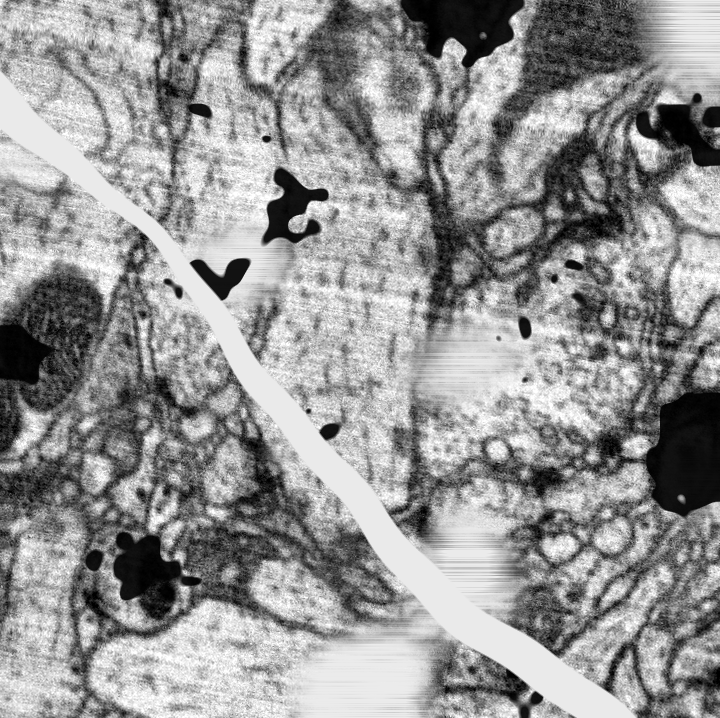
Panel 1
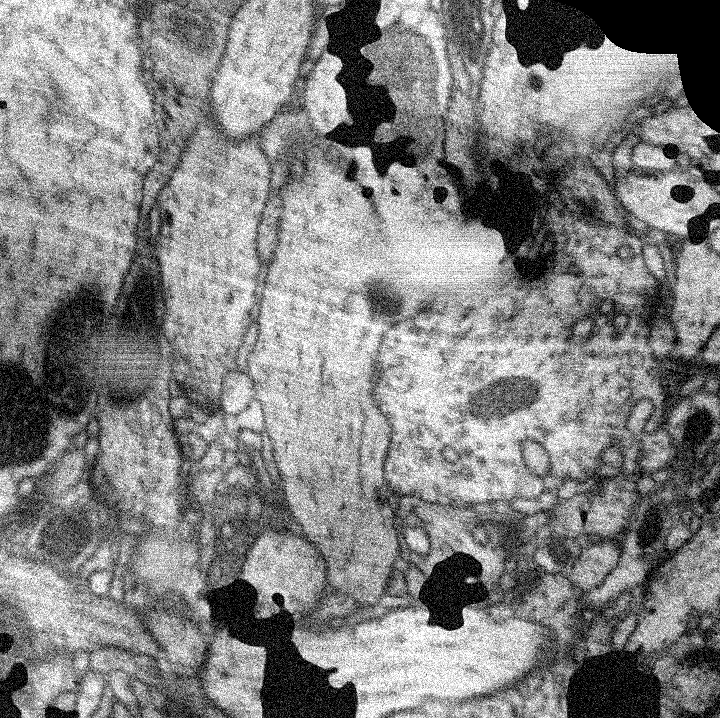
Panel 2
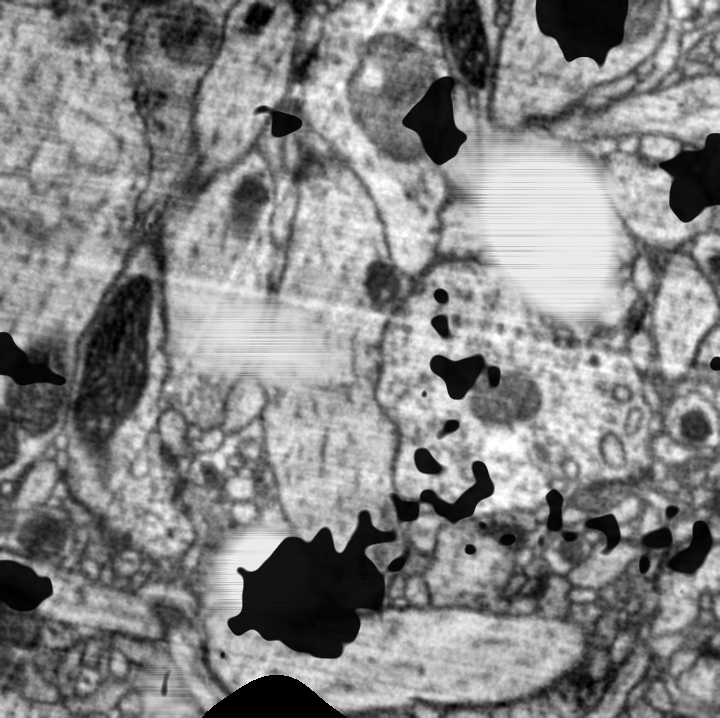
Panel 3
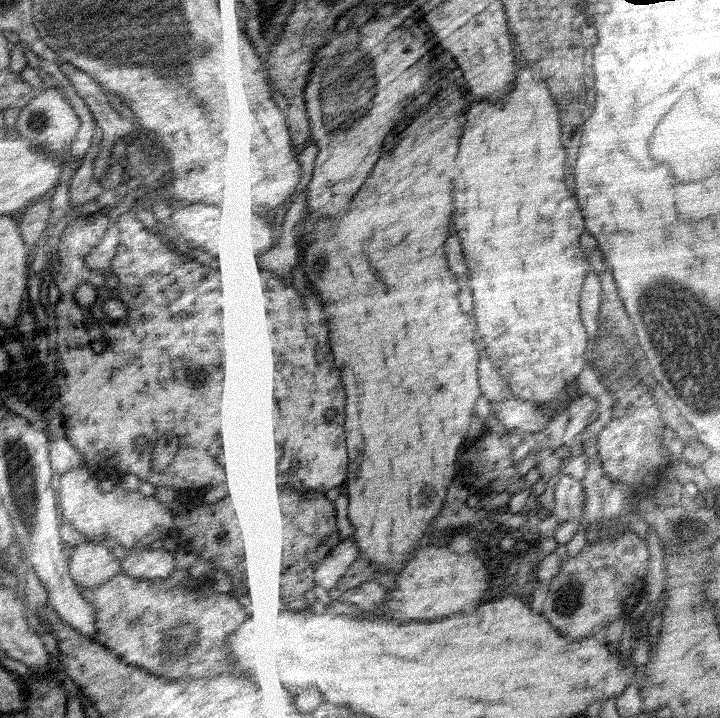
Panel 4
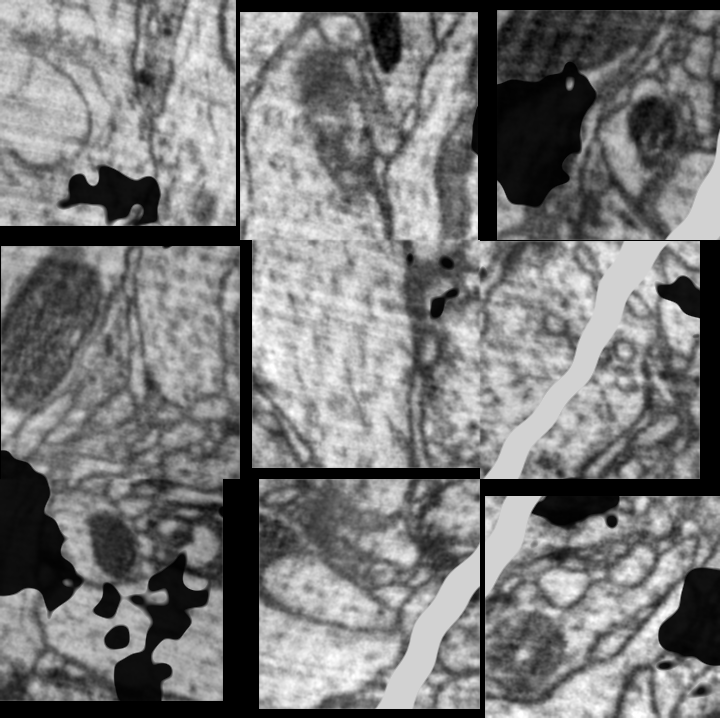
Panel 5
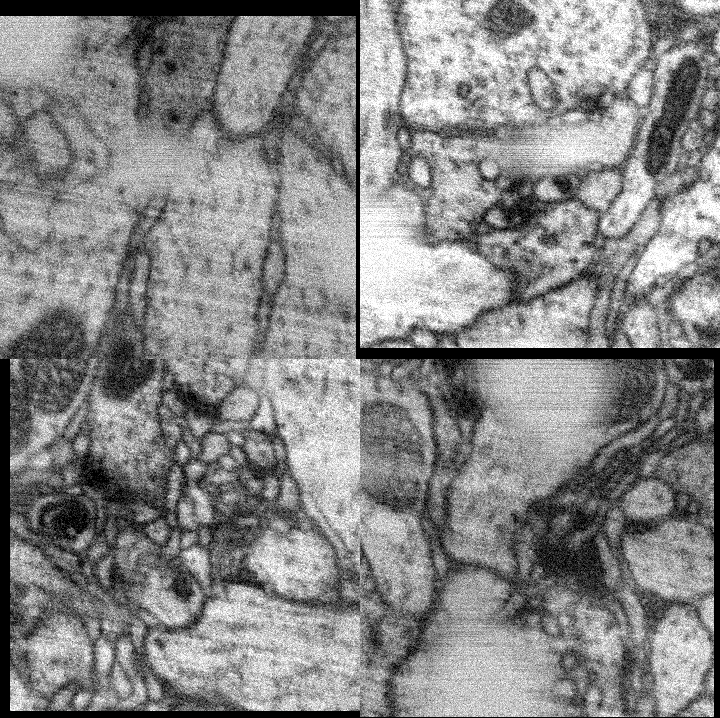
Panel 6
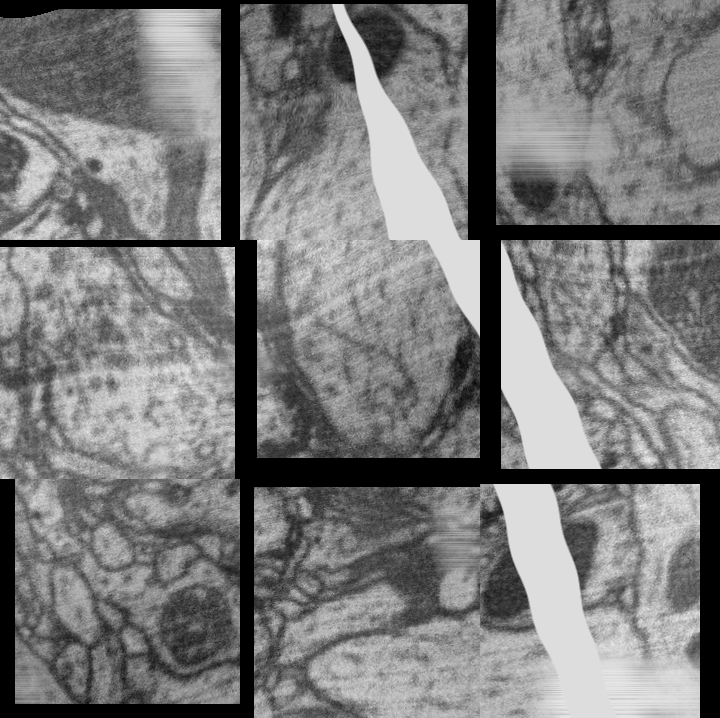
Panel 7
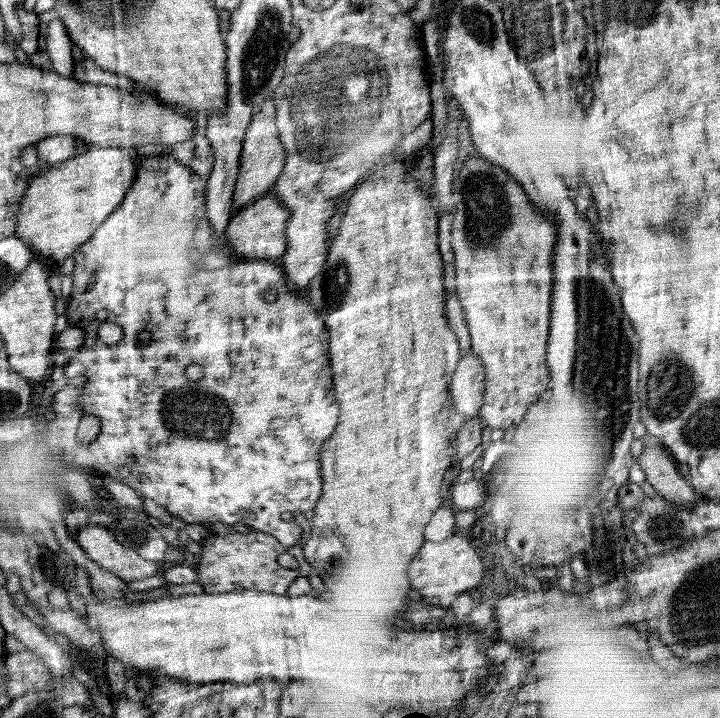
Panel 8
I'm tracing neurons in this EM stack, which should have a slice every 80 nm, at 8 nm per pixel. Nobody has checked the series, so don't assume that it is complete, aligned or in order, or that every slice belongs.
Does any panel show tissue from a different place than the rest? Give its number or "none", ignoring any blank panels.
none

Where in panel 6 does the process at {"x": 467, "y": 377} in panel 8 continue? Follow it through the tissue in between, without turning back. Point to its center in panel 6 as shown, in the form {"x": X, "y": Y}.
{"x": 242, "y": 404}

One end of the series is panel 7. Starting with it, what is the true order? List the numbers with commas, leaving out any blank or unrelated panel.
7, 5, 1, 4, 6, 2, 3, 8

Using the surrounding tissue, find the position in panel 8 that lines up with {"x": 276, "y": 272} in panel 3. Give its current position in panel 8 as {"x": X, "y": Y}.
{"x": 449, "y": 257}

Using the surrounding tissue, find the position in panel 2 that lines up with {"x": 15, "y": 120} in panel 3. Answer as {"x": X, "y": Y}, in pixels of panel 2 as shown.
{"x": 18, "y": 78}

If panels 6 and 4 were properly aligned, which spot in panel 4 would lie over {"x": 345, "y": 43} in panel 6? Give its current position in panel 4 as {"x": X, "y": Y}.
{"x": 393, "y": 18}

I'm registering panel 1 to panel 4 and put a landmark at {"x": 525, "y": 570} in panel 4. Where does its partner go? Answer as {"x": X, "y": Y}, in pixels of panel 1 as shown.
{"x": 201, "y": 571}

